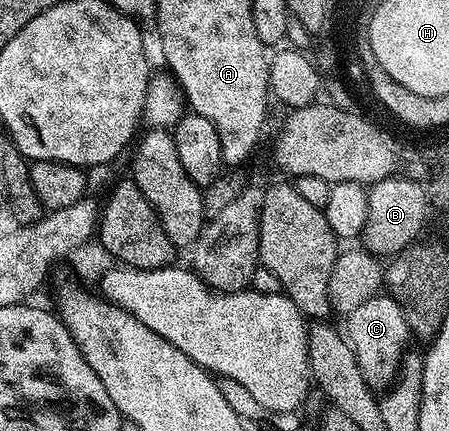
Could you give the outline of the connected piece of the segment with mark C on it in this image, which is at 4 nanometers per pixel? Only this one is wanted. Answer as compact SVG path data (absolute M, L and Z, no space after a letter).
M378 293L363 301L363 305L351 312L344 323L344 334L350 349L354 351L355 361L358 362L363 377L373 389L385 386L388 388L398 378L399 368L407 351L405 346L411 342L410 329L404 319L403 309L388 293Z

